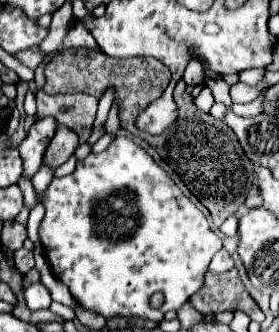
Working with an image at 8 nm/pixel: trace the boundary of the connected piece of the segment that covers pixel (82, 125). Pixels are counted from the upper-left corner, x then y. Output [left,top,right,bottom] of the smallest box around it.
[37,94,97,142]

